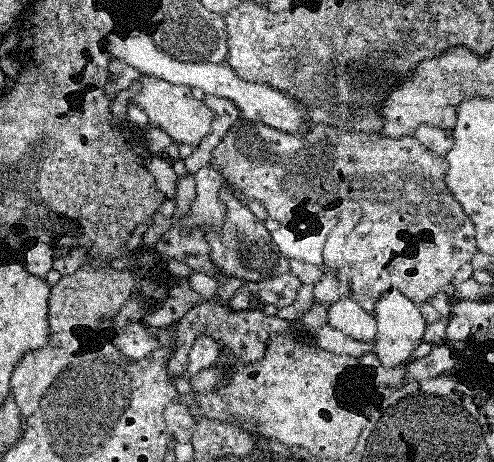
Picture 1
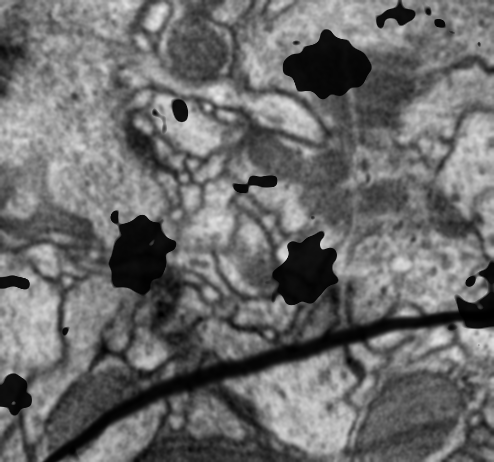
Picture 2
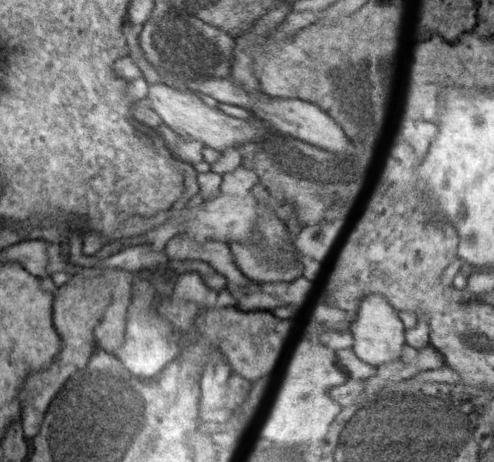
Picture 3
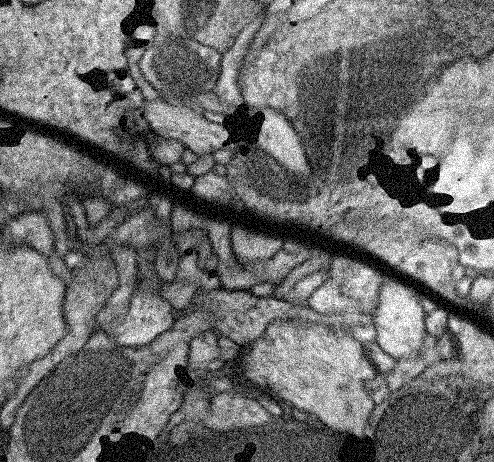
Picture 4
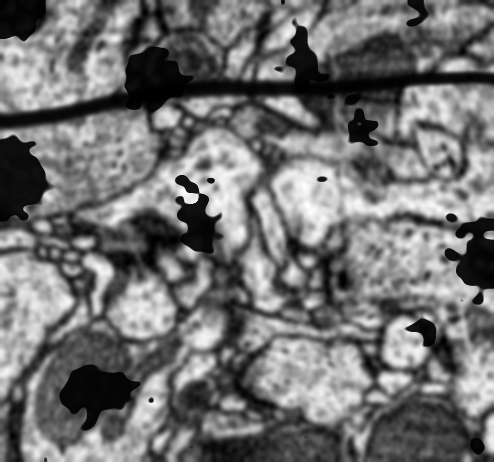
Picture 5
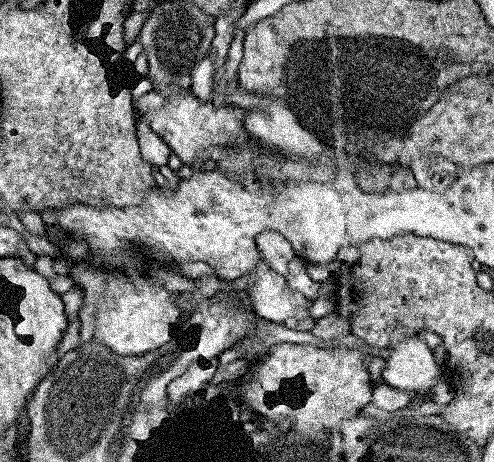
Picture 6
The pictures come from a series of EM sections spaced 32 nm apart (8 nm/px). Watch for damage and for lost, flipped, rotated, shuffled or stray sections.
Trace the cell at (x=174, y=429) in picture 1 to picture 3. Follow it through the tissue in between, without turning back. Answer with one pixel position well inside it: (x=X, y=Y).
(x=205, y=454)

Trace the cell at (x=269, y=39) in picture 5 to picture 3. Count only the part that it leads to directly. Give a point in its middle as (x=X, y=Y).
(x=347, y=6)

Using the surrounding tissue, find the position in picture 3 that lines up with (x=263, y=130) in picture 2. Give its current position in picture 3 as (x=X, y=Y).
(x=277, y=131)

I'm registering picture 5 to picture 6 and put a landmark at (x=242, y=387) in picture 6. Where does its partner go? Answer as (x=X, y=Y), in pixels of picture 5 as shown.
(x=246, y=377)

